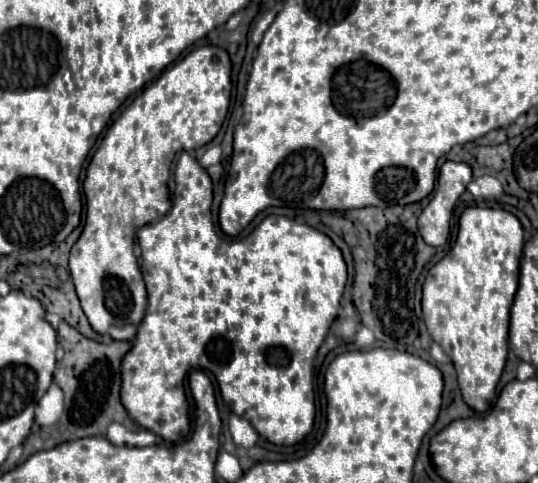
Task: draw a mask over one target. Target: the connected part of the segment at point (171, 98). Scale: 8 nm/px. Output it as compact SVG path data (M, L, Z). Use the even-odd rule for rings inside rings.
M200 46L188 52L182 60L166 68L158 80L146 86L132 100L132 104L124 108L92 156L82 184L86 194L86 224L70 250L70 274L76 286L76 294L82 302L82 310L96 332L110 334L114 340L134 338L148 302L142 272L134 254L134 232L136 228L158 220L170 210L168 188L162 182L168 182L170 164L174 162L176 154L208 144L222 128L230 104L230 70L232 64L224 48Z

